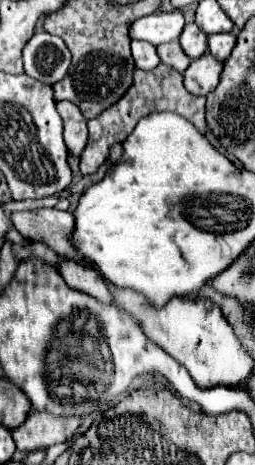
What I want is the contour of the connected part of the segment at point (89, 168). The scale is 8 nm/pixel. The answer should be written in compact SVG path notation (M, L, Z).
M159 64L157 68L153 68L149 72L135 70L135 80L133 80L133 86L127 90L127 94L115 106L107 108L101 116L89 120L89 142L87 142L87 146L85 146L83 154L81 154L81 162L79 162L83 176L95 174L105 164L107 154L109 154L109 146L115 144L115 142L123 142L133 132L137 122L143 116L153 114L155 110L157 112L165 112L165 110L175 112L175 114L187 118L199 132L207 130L207 122L205 122L205 98L189 94L185 90L185 86L183 86L183 76L179 80L179 74L173 72L173 78L171 78L171 70L173 68L169 68L165 64Z

